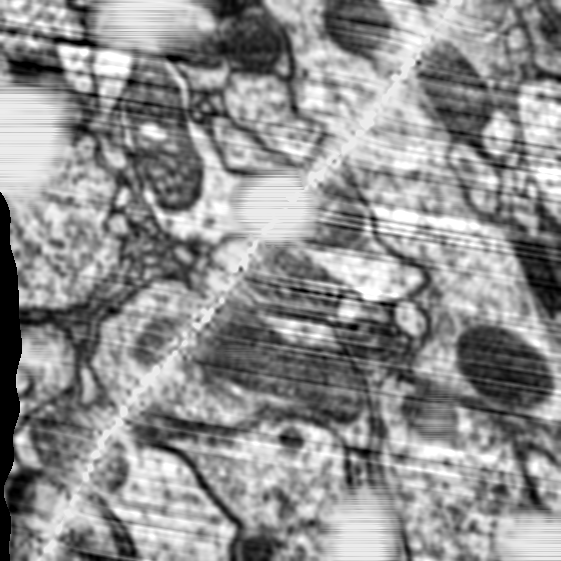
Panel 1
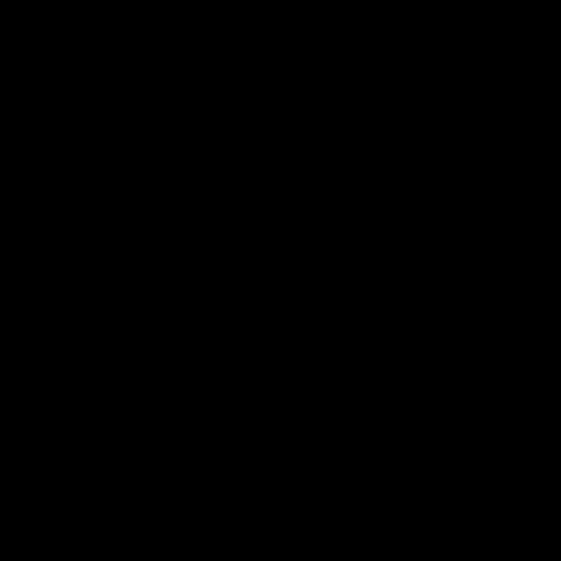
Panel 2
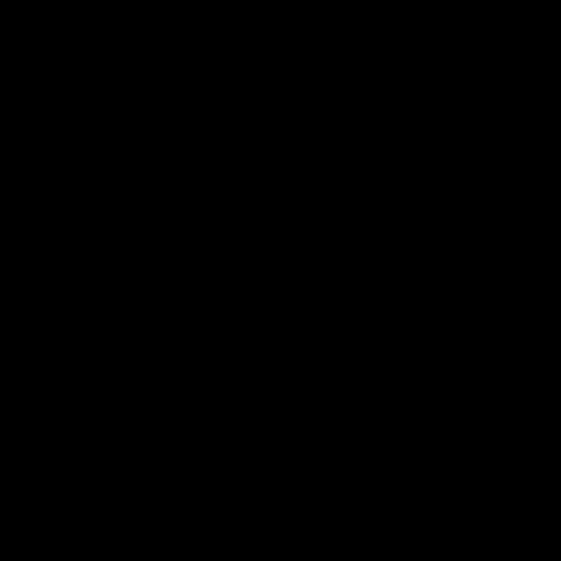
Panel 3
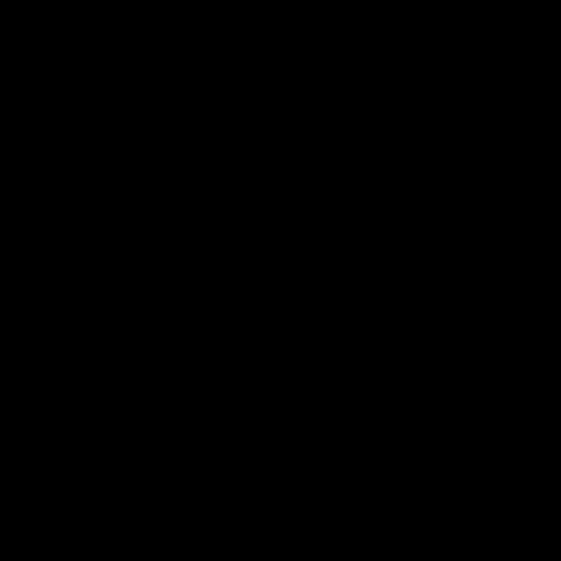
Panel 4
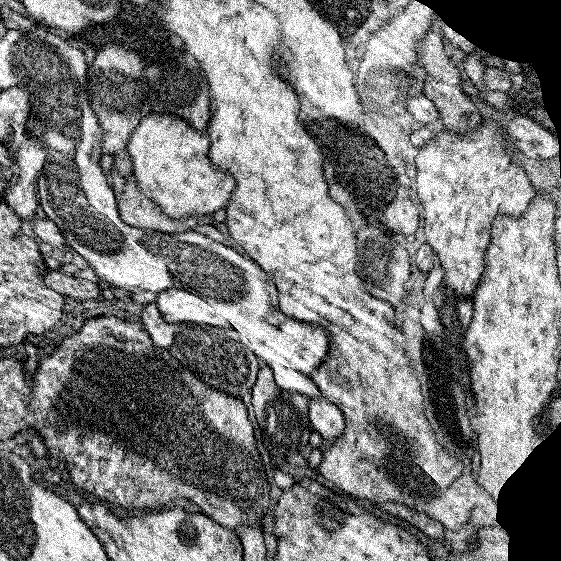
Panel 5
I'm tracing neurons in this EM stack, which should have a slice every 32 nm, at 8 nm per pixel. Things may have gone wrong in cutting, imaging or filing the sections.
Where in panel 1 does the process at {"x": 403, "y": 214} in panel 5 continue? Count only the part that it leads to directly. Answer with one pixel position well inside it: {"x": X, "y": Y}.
{"x": 497, "y": 138}

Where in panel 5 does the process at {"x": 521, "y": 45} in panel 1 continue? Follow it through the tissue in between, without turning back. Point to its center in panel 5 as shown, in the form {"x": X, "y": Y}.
{"x": 423, "y": 110}

